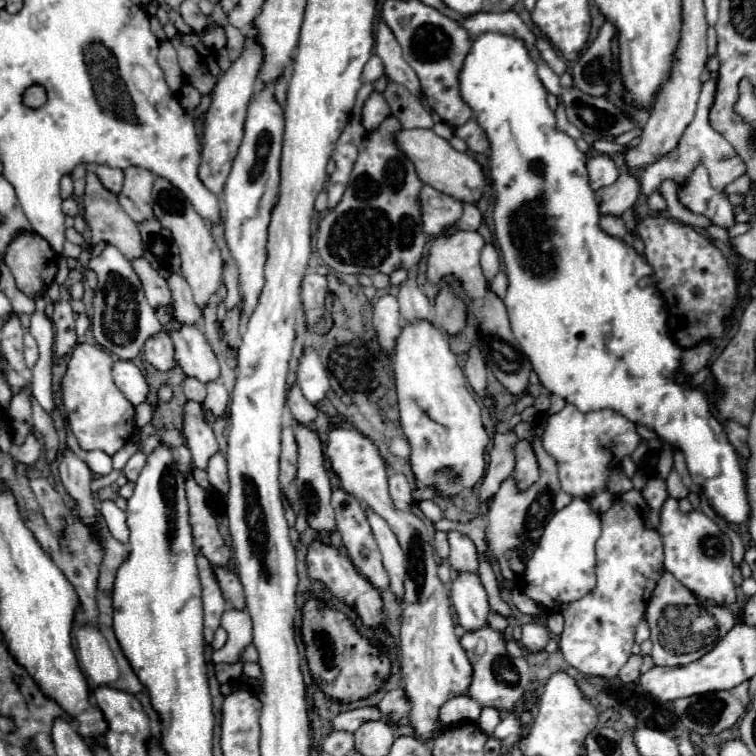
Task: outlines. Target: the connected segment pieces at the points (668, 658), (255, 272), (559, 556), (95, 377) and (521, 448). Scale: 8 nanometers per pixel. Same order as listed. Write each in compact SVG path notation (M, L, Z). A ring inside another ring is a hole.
M663 573L663 577L659 579L653 597L649 599L645 619L651 629L651 643L653 643L651 657L655 665L669 665L669 667L687 665L701 659L737 623L737 617L731 609L709 607L705 603L699 603L695 595L685 585L681 585L671 573Z
M261 89L249 103L245 135L233 159L231 173L223 189L223 225L231 257L239 269L243 309L253 311L263 289L263 267L267 261L267 227L271 211L279 199L279 159L283 141L283 107L271 89Z
M575 497L567 507L551 517L549 531L543 531L535 543L533 555L527 561L527 573L517 581L519 589L525 591L545 611L577 601L595 587L595 543L601 535L599 513L591 509L587 499Z
M79 343L71 353L67 371L61 381L61 393L65 409L69 413L69 425L79 441L79 447L87 451L99 449L107 455L115 455L135 431L135 407L113 383L111 367L113 357L105 349L89 343Z
M519 441L515 445L515 455L517 455L517 465L513 471L513 477L517 479L521 489L527 489L539 479L539 465L533 455L533 449L527 441Z

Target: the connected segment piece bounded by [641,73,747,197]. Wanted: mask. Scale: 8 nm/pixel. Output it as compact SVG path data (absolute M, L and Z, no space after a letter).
M713 73L711 79L709 79L705 85L702 85L695 119L693 119L691 125L685 129L685 133L683 133L683 137L679 139L679 145L675 147L675 151L671 151L667 157L661 157L659 161L655 161L653 165L649 165L649 167L643 171L641 187L643 187L643 195L645 195L645 197L649 197L649 195L661 185L661 181L665 181L665 179L673 179L679 187L685 185L685 181L691 177L693 169L695 169L699 163L705 165L705 169L707 169L707 173L709 173L709 179L711 179L711 185L713 185L713 189L717 189L717 191L723 191L731 181L735 181L737 177L745 175L747 169L743 167L743 163L739 161L739 157L733 153L731 143L729 143L721 133L717 133L709 124L709 111L714 102L715 89L717 89L717 73Z

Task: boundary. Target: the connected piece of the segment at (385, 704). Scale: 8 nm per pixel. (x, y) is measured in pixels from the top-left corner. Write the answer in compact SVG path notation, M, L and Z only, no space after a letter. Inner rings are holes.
M405 689L387 691L377 707L379 707L383 713L389 713L393 721L405 717L405 715L411 711L411 703L407 701L407 693L405 693Z

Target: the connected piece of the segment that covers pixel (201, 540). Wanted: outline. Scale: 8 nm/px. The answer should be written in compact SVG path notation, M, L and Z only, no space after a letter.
M187 473L185 489L187 489L189 521L193 529L195 547L213 563L213 567L227 567L231 559L231 549L219 535L217 521L205 503L205 491L195 483L191 473Z

